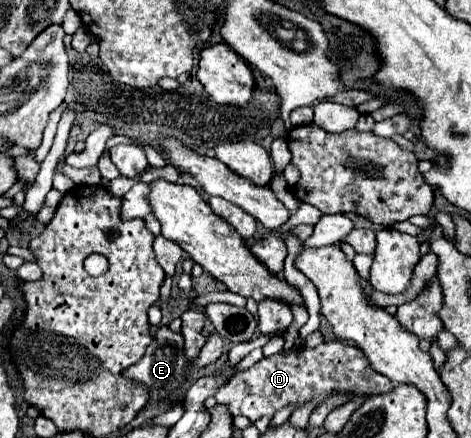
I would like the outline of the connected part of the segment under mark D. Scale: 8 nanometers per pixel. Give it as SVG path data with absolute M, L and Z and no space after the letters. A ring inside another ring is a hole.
M330 341L312 349L294 349L288 355L278 353L260 359L256 365L236 373L224 387L220 387L216 391L216 399L218 403L226 403L232 415L244 415L250 421L256 421L262 415L272 417L278 409L290 403L302 407L312 397L318 397L318 403L322 403L328 395L334 393L350 393L356 397L366 393L378 395L390 389L390 381L386 385L386 379L368 367L368 359L358 347L350 347L342 341Z

